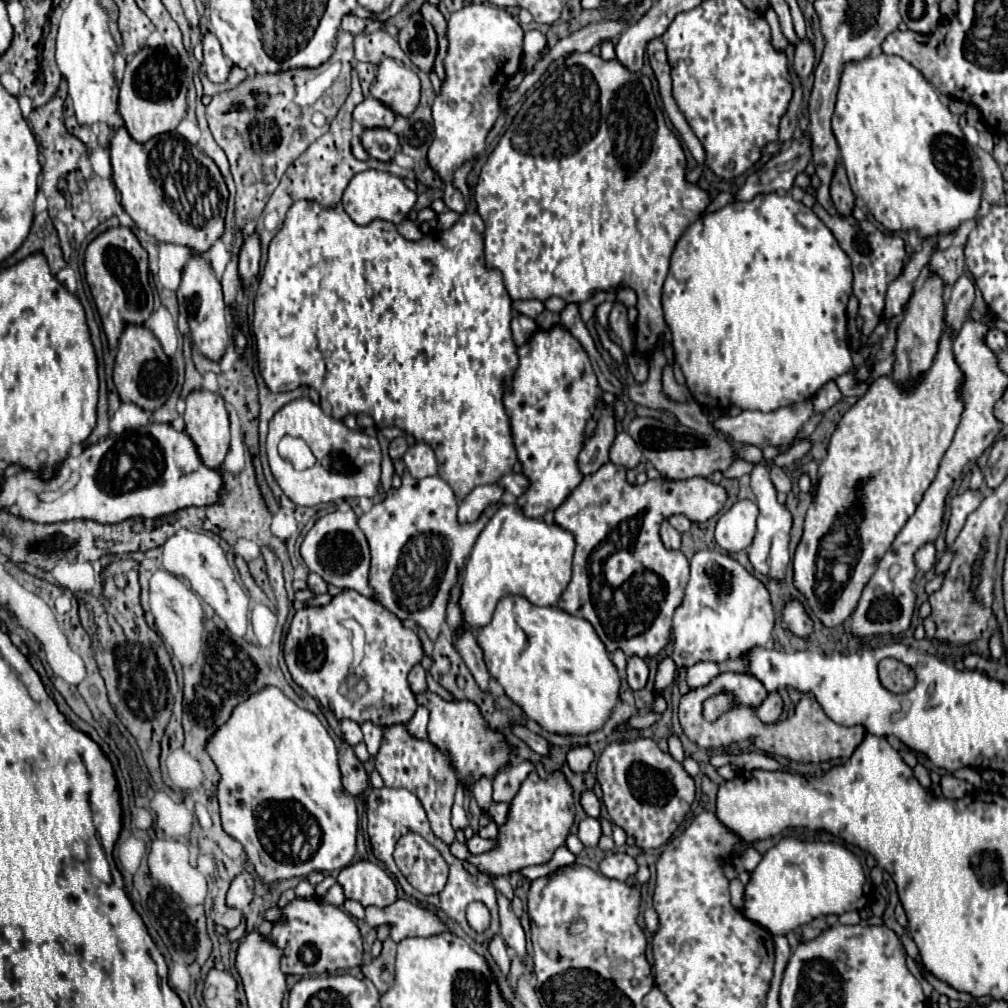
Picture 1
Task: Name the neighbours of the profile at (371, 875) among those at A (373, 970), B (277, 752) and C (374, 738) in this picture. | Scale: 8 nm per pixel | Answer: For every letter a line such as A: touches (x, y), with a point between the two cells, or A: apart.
A: apart
B: touches (343, 867)
C: apart

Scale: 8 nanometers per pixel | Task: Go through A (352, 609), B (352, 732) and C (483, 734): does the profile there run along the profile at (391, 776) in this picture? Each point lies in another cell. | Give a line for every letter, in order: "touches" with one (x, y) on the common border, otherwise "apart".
A: touches (394, 724)
B: apart
C: touches (449, 758)

